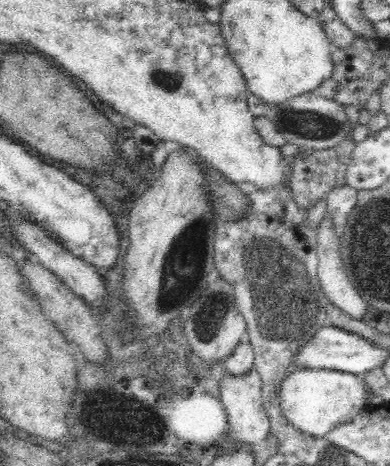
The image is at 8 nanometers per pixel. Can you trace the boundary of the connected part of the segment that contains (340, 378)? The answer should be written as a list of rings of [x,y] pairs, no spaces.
[[[295,366],[281,381],[278,398],[283,415],[295,429],[322,438],[337,426],[351,422],[367,408],[366,390],[362,377],[358,375],[340,370]]]

